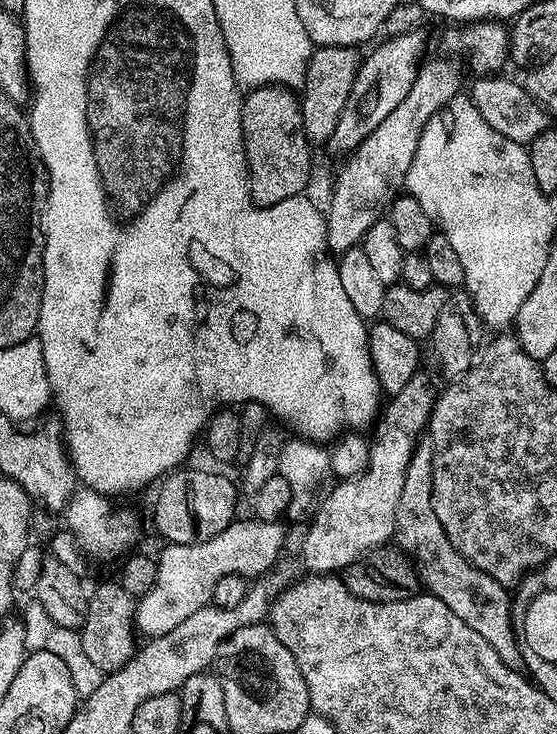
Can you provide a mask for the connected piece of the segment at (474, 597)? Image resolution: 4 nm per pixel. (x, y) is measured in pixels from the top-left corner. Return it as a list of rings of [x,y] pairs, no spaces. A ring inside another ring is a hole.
[[[422,438],[416,443],[414,454],[410,458],[410,466],[406,466],[406,478],[402,482],[402,490],[398,494],[398,510],[394,510],[394,526],[396,527],[395,543],[401,552],[411,556],[416,571],[420,573],[421,585],[427,595],[436,596],[470,630],[482,634],[494,650],[498,650],[498,658],[506,662],[506,666],[517,670],[524,668],[524,659],[516,641],[516,631],[512,625],[512,596],[505,585],[500,584],[490,574],[478,570],[446,538],[446,530],[442,530],[442,522],[438,522],[438,514],[434,514],[434,454],[432,441]]]

